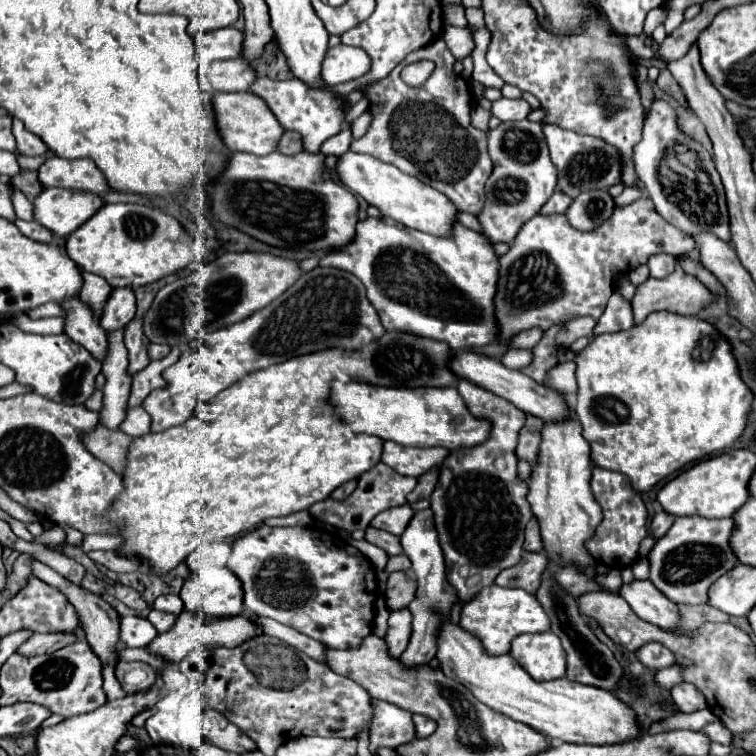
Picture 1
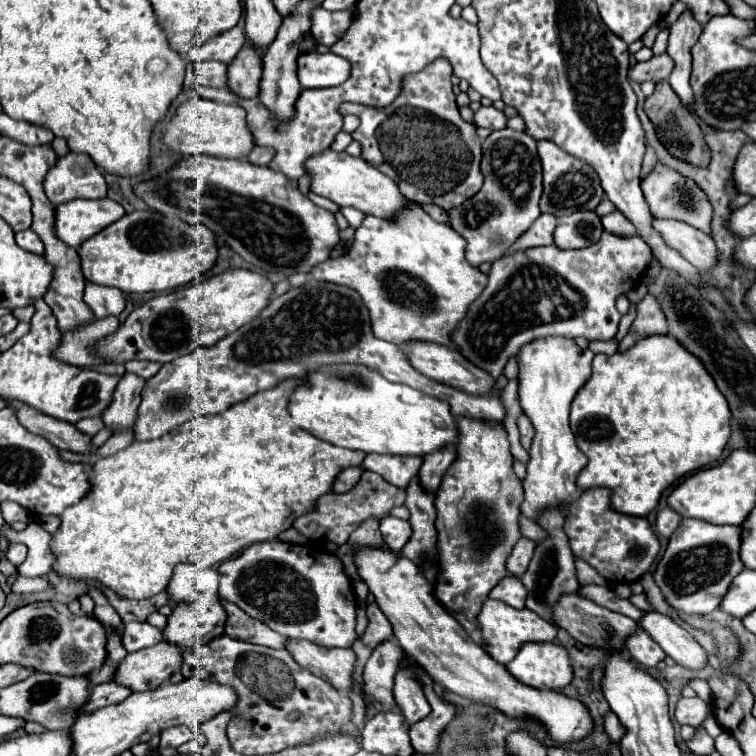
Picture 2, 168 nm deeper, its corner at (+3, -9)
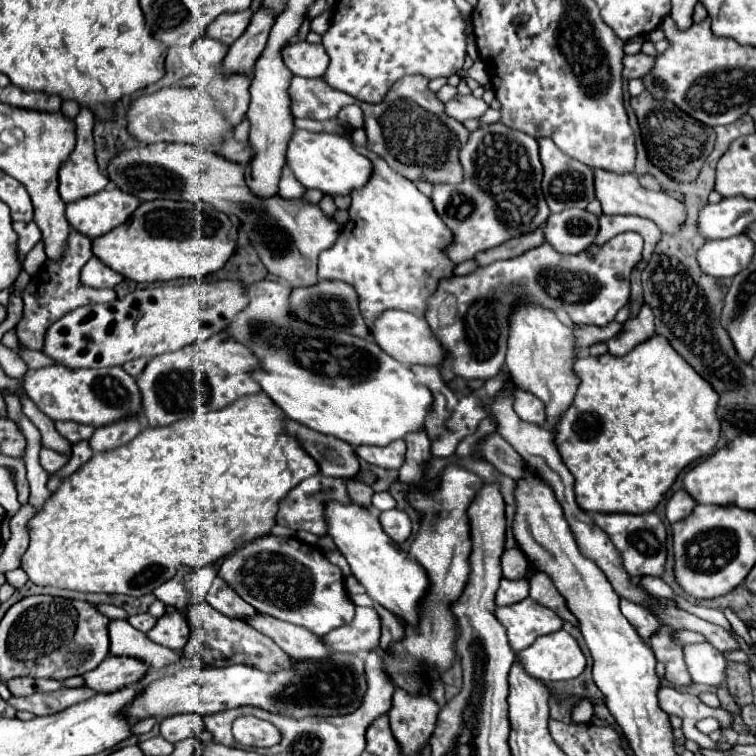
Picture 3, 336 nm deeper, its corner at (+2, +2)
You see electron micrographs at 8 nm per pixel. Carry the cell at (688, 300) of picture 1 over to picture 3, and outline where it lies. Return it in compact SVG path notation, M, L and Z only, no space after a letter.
M643 306L639 316L633 318L633 320L625 320L621 332L607 342L609 354L613 354L613 356L625 356L637 344L649 340L651 336L653 336L653 312L649 312L649 308Z

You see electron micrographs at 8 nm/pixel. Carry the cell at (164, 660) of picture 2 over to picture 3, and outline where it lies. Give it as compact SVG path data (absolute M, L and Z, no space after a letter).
M107 656L95 670L85 672L85 688L91 688L95 692L113 692L123 688L125 684L137 682L149 668L141 664L139 660L125 658L125 656Z

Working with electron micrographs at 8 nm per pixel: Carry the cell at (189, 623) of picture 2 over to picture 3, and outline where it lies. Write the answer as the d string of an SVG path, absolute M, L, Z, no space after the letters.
M175 612L171 616L161 616L155 628L151 628L145 636L159 646L183 652L189 640L189 624L185 624L185 616L181 616L181 612Z

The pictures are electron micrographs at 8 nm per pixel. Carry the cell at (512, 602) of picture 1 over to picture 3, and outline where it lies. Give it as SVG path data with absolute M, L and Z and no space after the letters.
M531 598L523 600L519 604L513 604L513 606L497 608L497 618L507 628L509 644L515 652L525 650L539 636L545 636L545 634L551 634L551 632L557 632L563 628L561 616L557 616L553 610L533 602Z

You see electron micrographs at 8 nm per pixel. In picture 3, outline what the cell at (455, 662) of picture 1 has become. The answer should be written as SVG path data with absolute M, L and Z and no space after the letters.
M327 500L325 522L327 534L347 558L353 576L361 582L361 586L367 588L367 594L373 598L373 602L389 608L397 618L405 620L407 624L417 624L417 606L429 588L429 580L425 576L425 570L417 562L409 560L407 552L403 552L385 534L379 516L353 500Z

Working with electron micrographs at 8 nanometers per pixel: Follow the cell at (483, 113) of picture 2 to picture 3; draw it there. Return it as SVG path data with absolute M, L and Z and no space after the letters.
M471 94L469 96L455 96L453 100L445 102L445 114L449 118L459 120L459 122L465 122L469 118L481 118L487 108L489 106L481 98L475 98Z

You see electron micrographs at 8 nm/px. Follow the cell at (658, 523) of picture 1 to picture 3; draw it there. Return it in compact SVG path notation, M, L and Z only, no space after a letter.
M677 490L669 502L667 502L667 520L673 524L677 520L683 520L685 516L689 516L693 512L693 508L697 506L697 502L685 492L685 490Z

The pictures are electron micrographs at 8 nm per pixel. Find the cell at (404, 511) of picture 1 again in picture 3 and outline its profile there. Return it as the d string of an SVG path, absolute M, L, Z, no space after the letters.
M385 510L379 516L383 530L397 542L403 544L411 536L411 520L405 512L401 510Z

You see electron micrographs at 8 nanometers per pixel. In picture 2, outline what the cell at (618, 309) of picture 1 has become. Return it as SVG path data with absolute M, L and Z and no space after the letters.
M608 339L608 341L592 341L588 345L588 349L592 353L616 353L618 351L618 341L616 339Z

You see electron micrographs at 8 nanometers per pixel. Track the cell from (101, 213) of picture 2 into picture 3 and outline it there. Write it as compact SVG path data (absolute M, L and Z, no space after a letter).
M117 188L101 190L89 198L67 204L67 220L77 232L95 240L127 222L141 204L137 196L129 196Z

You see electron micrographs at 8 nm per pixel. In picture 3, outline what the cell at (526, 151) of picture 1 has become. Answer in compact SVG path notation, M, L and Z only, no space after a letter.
M501 122L489 124L489 126L483 124L475 132L469 134L469 140L459 152L459 162L463 166L463 180L459 184L435 184L433 194L431 194L435 212L453 234L451 246L445 248L445 256L453 264L471 260L477 252L495 248L511 238L529 234L547 222L551 212L541 192L543 168L539 162L539 146L533 136L513 130Z

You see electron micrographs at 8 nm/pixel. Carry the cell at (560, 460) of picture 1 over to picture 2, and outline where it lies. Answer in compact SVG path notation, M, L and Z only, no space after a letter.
M540 339L536 343L528 343L528 347L522 347L518 351L520 405L536 429L532 447L528 451L528 471L524 477L526 499L520 507L522 515L532 521L538 521L546 509L560 511L562 505L572 503L572 493L578 493L576 477L582 467L586 467L588 459L576 443L568 415L576 391L590 375L592 359L594 353L590 349L580 349L572 339Z

